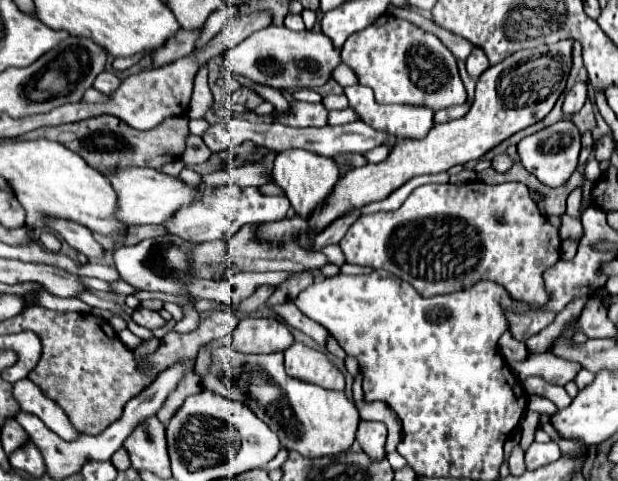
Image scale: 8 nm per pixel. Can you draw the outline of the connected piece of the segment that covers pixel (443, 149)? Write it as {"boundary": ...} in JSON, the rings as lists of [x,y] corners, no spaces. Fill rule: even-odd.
{"boundary":[[[560,40],[544,48],[544,52],[514,52],[506,60],[490,66],[476,82],[476,98],[470,110],[452,122],[436,124],[422,140],[398,140],[390,156],[378,164],[366,164],[350,170],[346,178],[340,178],[338,192],[330,200],[330,208],[318,216],[318,222],[326,228],[332,220],[346,214],[352,208],[360,208],[374,200],[384,200],[392,190],[406,184],[420,174],[446,172],[456,164],[478,160],[490,148],[510,138],[518,130],[524,130],[540,122],[556,104],[566,88],[568,74],[572,70],[572,44],[574,40]]]}

